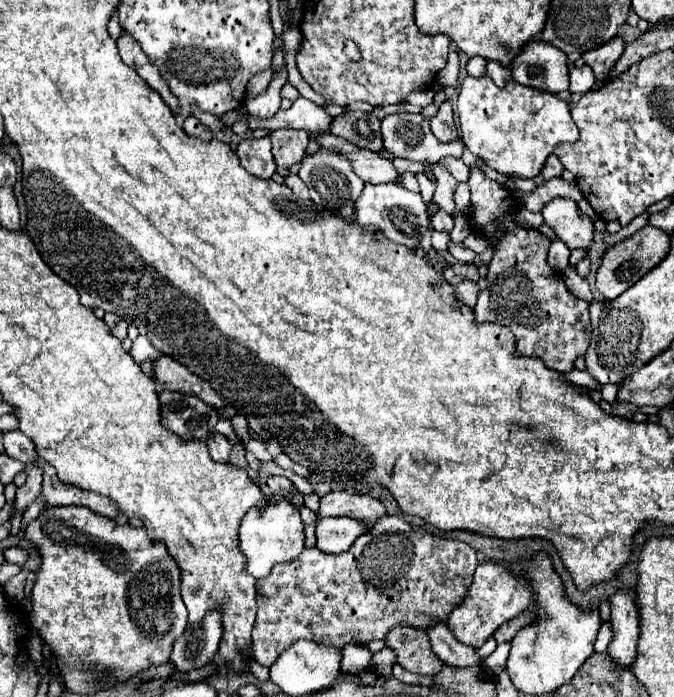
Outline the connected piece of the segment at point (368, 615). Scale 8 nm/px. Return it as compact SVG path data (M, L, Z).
M384 516L384 520L378 520L374 524L374 528L370 528L368 532L364 532L364 536L360 536L350 550L346 550L344 554L324 554L320 552L316 546L314 548L304 548L302 554L296 560L290 562L282 562L276 564L276 568L272 568L270 576L260 578L256 582L256 598L258 598L258 614L256 614L256 622L252 628L252 656L258 664L262 666L272 666L272 662L288 648L288 644L294 644L296 640L316 640L318 644L336 644L338 648L348 644L348 642L356 642L356 644L368 644L370 640L382 640L384 634L394 626L394 624L410 624L410 626L418 626L418 628L428 628L432 624L434 618L438 620L446 620L448 614L452 612L454 606L458 606L462 602L462 598L466 596L468 586L472 584L472 574L478 566L476 560L476 550L464 542L458 540L448 540L448 538L440 538L434 536L422 528L410 528L408 524L404 524L398 516Z

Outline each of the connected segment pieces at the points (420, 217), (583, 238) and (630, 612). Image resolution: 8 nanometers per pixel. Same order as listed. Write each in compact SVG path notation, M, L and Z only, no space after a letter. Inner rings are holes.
M366 184L360 198L356 200L356 222L360 226L374 224L388 240L408 248L416 248L420 244L422 232L426 232L430 224L422 196L398 184Z
M554 198L542 208L544 224L548 224L556 236L572 248L590 248L594 226L584 216L572 198Z
M618 588L610 598L612 604L612 630L614 640L608 646L608 654L624 668L636 658L636 640L638 640L638 614L630 588Z

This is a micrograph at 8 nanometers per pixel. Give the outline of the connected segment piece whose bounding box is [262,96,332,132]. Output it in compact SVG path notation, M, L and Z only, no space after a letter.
M296 98L292 108L278 110L270 120L262 120L262 128L278 130L278 128L302 128L322 132L328 130L332 116L328 116L320 106L306 98Z

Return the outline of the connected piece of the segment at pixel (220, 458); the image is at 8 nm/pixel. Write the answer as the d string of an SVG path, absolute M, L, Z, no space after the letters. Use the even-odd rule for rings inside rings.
M212 432L206 440L208 444L208 452L210 452L210 458L216 460L216 462L226 462L228 456L230 456L230 450L232 450L232 444L228 442L226 436L218 434L218 432Z

